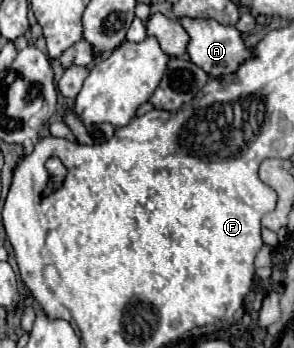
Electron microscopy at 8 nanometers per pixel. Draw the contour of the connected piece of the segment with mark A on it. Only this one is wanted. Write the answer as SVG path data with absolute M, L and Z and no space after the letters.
M183 18L179 22L185 28L185 32L189 34L187 54L189 54L191 62L195 66L203 68L211 80L235 74L239 64L243 64L243 60L249 60L253 56L253 48L245 44L243 34L235 26L223 26L215 20L189 20L189 18Z

